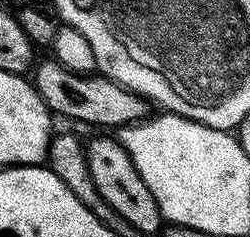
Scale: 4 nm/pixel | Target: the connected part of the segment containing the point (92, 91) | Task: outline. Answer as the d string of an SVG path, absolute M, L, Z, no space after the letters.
M54 61L40 62L33 72L33 82L52 113L56 116L64 115L67 119L76 119L79 123L88 123L91 127L132 127L144 122L149 115L147 100L134 95L119 83L95 75L74 75Z

